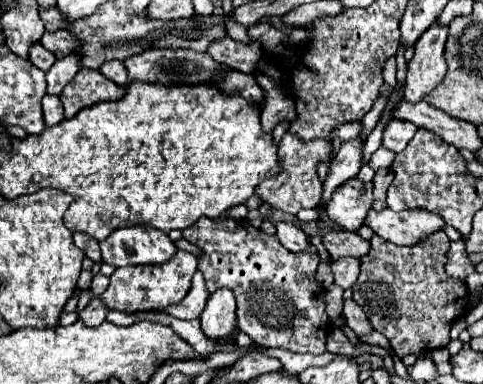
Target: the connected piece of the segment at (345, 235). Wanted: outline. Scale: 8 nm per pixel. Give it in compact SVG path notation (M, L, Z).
M330 231L322 237L322 243L332 260L342 257L361 258L370 250L370 241L364 241L358 237L358 233L350 231Z

